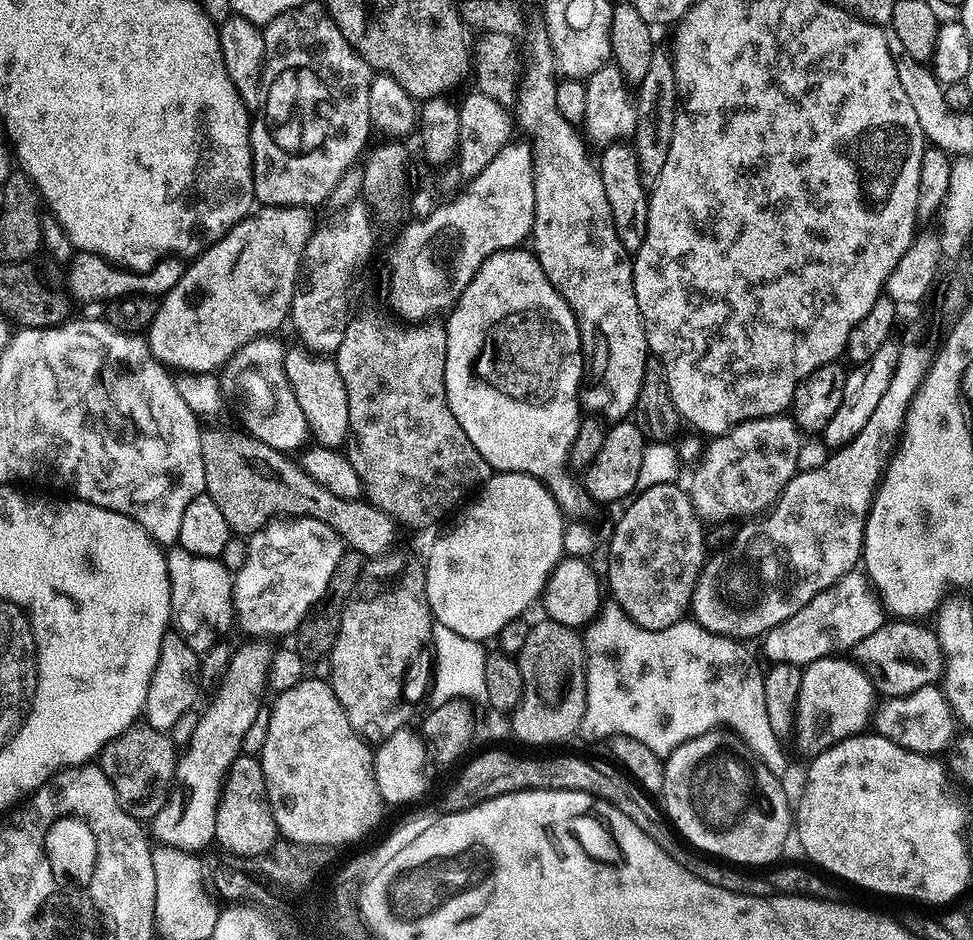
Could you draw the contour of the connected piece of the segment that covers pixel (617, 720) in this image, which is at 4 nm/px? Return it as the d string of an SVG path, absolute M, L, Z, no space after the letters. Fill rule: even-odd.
M614 602L605 603L597 614L596 619L585 627L584 633L584 653L585 664L587 666L587 706L583 711L582 722L579 723L578 734L580 738L584 738L588 742L596 742L598 740L607 741L616 735L627 735L628 737L640 740L642 744L648 746L650 750L664 758L682 742L688 741L690 738L698 737L703 733L715 731L723 728L732 731L739 736L741 743L747 745L748 749L759 757L772 774L778 777L785 777L788 768L788 760L782 748L782 740L772 732L770 727L768 713L766 711L764 697L764 670L760 668L753 654L747 649L748 646L741 641L734 641L728 636L718 635L708 629L702 627L696 621L685 618L675 623L674 626L666 627L662 631L650 631L644 627L638 626L630 617L621 610Z

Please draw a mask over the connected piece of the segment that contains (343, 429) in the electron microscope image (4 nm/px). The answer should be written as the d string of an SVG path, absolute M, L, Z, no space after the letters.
M304 348L289 349L284 356L287 380L294 390L298 406L307 420L313 441L324 448L341 449L349 439L349 399L346 386L333 359L316 355Z

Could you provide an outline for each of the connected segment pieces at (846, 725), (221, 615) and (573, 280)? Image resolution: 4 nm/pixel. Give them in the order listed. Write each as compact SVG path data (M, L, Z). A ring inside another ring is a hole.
M839 655L818 658L803 665L801 689L798 690L794 739L805 758L822 754L847 736L858 736L869 727L874 716L872 679L859 664Z
M179 546L167 551L166 560L173 625L192 650L204 654L234 628L233 573L217 557L191 554Z
M541 46L532 52L532 57L528 61L524 60L522 71L516 89L516 102L514 105L514 120L520 128L525 132L527 143L532 149L532 181L534 182L534 226L530 237L530 248L534 253L536 260L542 266L542 270L546 274L546 278L550 278L550 282L554 286L554 290L558 290L558 294L562 294L562 298L570 306L570 310L576 319L578 334L580 335L580 349L584 352L584 378L580 389L580 406L585 413L595 414L597 417L603 418L608 422L619 422L633 415L636 403L638 402L638 390L642 390L642 378L644 377L644 367L650 358L648 343L646 342L646 334L644 333L644 323L640 317L638 310L638 298L634 294L634 282L632 281L632 260L630 253L622 246L622 242L618 242L618 234L614 230L614 218L610 214L610 202L606 202L606 189L602 187L602 178L600 177L600 169L588 157L586 149L586 140L578 131L577 125L566 122L566 118L562 118L562 114L558 114L558 105L554 99L554 90L558 79L558 69L550 55L547 47Z

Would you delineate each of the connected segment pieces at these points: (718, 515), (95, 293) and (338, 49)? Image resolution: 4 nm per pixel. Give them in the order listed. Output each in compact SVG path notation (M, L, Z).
M784 414L763 416L761 420L744 420L740 424L735 424L729 432L709 439L708 449L705 450L700 465L692 472L692 486L690 485L692 502L701 521L736 520L735 522L740 522L745 518L756 518L767 513L798 471L796 463L800 460L800 439L802 439L802 433L796 427L795 420Z
M77 251L72 259L66 264L66 289L69 297L71 297L73 301L81 300L84 304L96 304L99 300L101 300L101 302L117 300L123 296L150 296L153 298L163 298L171 288L178 286L178 282L182 278L184 270L185 265L181 263L179 259L165 258L159 260L149 272L129 272L127 268L108 263L107 260L102 259L98 254Z
M305 2L302 6L286 10L278 14L268 24L263 25L264 34L264 73L260 79L262 85L262 109L264 108L264 121L252 130L252 177L254 178L254 194L261 205L269 208L278 206L294 206L302 208L312 204L324 204L338 184L339 179L352 167L352 162L359 156L360 151L368 142L368 134L373 131L370 120L369 95L374 69L363 60L355 50L342 38L342 30L332 20L327 7L323 3L312 4Z

